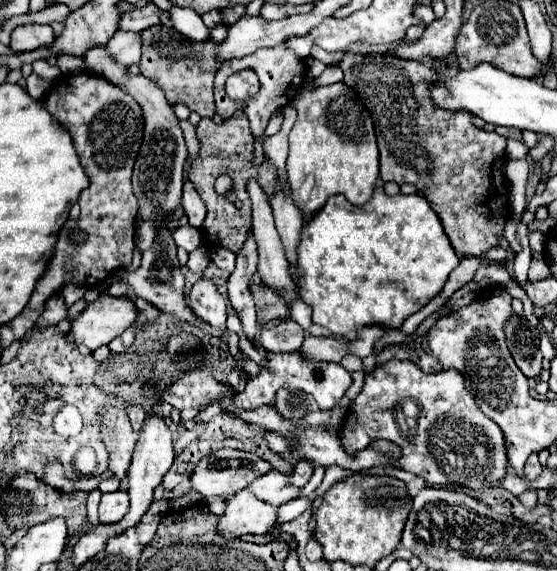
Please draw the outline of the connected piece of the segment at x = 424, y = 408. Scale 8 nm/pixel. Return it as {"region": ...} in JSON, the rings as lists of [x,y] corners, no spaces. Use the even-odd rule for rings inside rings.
{"region":[[[391,359],[385,365],[379,365],[373,373],[365,375],[363,391],[357,395],[353,405],[347,411],[347,419],[339,429],[341,447],[355,455],[357,451],[363,451],[373,441],[383,439],[389,443],[395,443],[401,449],[401,457],[393,463],[393,467],[409,471],[417,477],[423,477],[427,485],[431,487],[469,487],[473,491],[485,491],[489,487],[495,487],[505,475],[507,475],[507,451],[503,445],[503,431],[495,421],[485,417],[475,399],[469,395],[465,387],[465,377],[459,375],[459,371],[449,369],[441,373],[423,373],[415,363],[411,361],[399,361]],[[457,421],[465,421],[475,427],[473,433],[465,433]]]}

